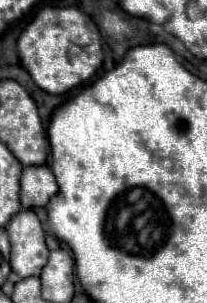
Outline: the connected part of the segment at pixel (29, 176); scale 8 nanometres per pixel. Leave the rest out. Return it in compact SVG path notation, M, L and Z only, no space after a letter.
M27 166L21 174L21 206L37 208L45 206L51 196L57 194L55 176L49 166Z

